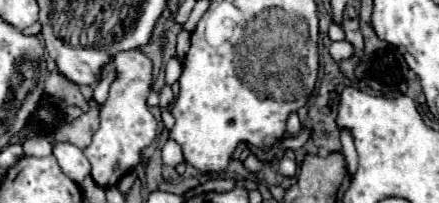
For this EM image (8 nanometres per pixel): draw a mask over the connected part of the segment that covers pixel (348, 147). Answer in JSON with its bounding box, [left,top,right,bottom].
[341,127,357,175]

